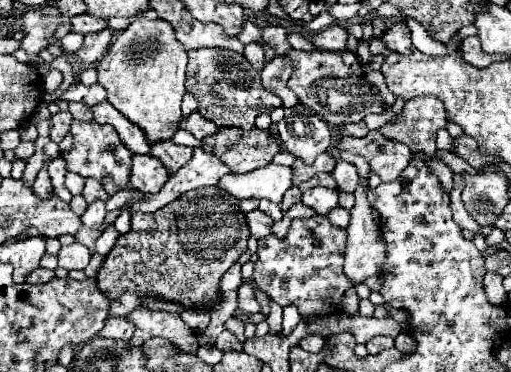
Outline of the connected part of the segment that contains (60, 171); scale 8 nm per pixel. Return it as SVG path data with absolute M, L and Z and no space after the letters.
M54 157L54 159L48 163L48 173L51 178L51 184L54 185L54 189L56 189L56 195L68 203L68 201L72 199L72 193L66 189L64 183L65 175L68 173L68 169L66 169L66 165L64 165L64 159Z

